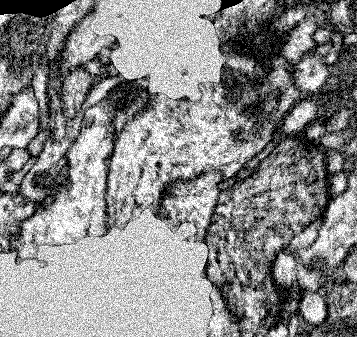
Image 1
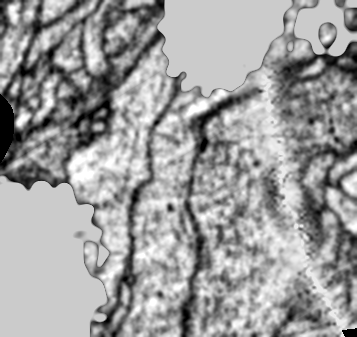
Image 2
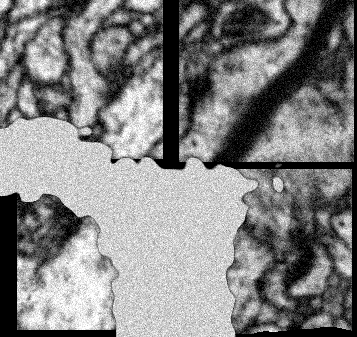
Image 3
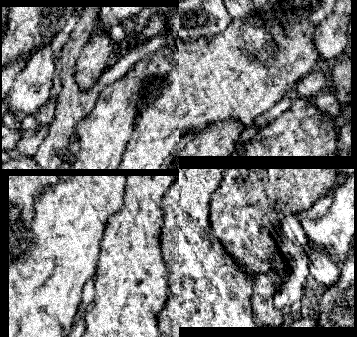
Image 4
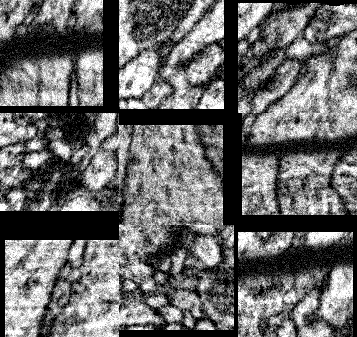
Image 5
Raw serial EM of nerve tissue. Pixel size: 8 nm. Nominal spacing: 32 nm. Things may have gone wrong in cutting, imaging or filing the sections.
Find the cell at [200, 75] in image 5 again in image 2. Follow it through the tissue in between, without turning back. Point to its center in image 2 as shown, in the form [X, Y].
[120, 35]

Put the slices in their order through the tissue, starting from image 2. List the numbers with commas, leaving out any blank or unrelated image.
2, 3, 4, 1, 5

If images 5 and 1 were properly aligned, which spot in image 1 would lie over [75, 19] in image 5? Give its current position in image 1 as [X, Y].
[72, 162]

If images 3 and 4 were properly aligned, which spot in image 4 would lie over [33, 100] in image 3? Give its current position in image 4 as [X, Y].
[20, 120]

